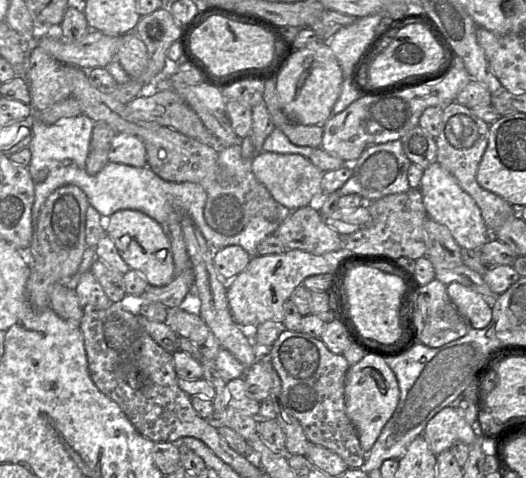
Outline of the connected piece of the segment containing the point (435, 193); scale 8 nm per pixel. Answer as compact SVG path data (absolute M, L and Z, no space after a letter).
M439 162L424 169L419 190L428 217L447 227L461 248L476 250L489 240L489 230L484 223L480 208L473 198L462 189L454 176Z

